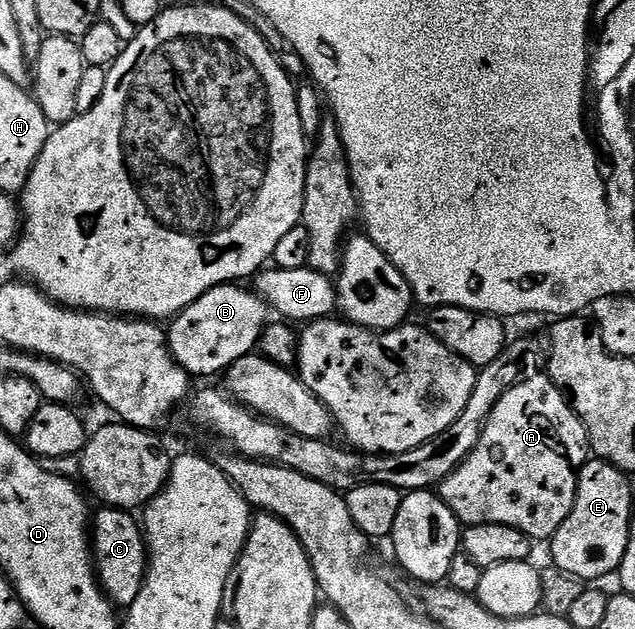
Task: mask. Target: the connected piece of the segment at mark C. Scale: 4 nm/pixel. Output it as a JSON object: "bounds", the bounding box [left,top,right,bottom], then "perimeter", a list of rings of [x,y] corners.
{"bounds":[92,508,148,608],"perimeter":[[[102,508],[92,518],[92,553],[94,564],[98,572],[107,598],[118,608],[129,608],[140,596],[140,588],[146,582],[146,568],[148,565],[148,547],[143,527],[133,513]]]}

